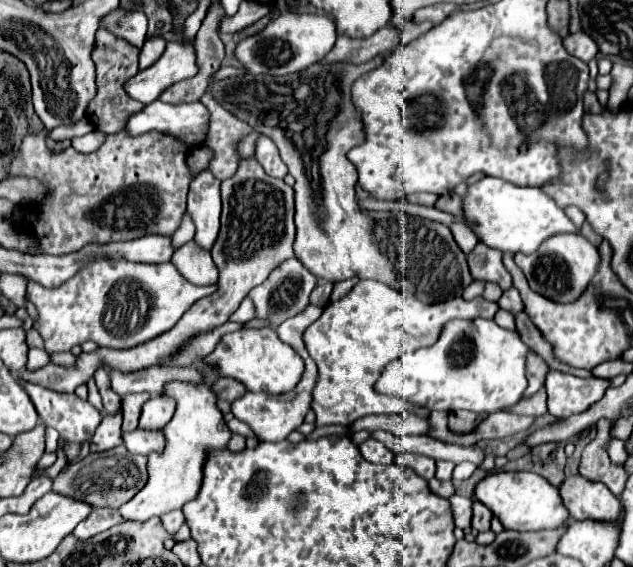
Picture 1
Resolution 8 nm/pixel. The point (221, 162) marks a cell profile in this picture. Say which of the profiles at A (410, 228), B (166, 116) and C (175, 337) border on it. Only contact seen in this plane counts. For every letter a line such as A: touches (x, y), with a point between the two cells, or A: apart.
A: touches (228, 110)
B: touches (207, 121)
C: touches (234, 172)

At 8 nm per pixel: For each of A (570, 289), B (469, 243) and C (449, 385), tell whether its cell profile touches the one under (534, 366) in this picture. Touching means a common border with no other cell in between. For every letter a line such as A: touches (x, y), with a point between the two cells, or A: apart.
A: apart
B: apart
C: touches (526, 374)

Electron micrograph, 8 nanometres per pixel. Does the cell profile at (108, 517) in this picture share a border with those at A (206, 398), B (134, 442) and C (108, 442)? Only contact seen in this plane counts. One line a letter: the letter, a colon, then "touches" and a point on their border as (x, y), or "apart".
A: touches (120, 515)
B: apart
C: apart

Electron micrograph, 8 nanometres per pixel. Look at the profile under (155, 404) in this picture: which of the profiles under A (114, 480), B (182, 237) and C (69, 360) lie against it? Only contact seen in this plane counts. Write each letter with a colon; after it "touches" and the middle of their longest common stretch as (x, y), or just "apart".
A: apart
B: apart
C: apart

